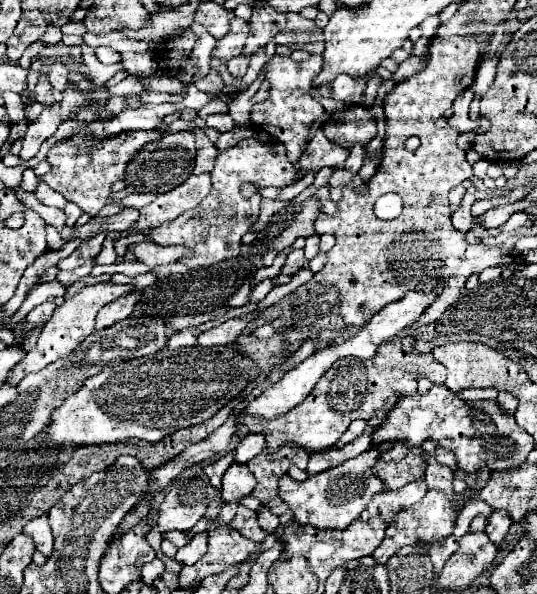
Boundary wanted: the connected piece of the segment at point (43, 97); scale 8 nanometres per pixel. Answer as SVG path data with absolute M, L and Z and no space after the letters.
M42 71L40 73L40 79L38 79L38 85L36 85L36 89L34 89L34 99L36 99L36 103L42 103L44 107L50 107L52 103L54 103L54 99L52 99L52 85L50 85L50 81L48 81L48 75Z

